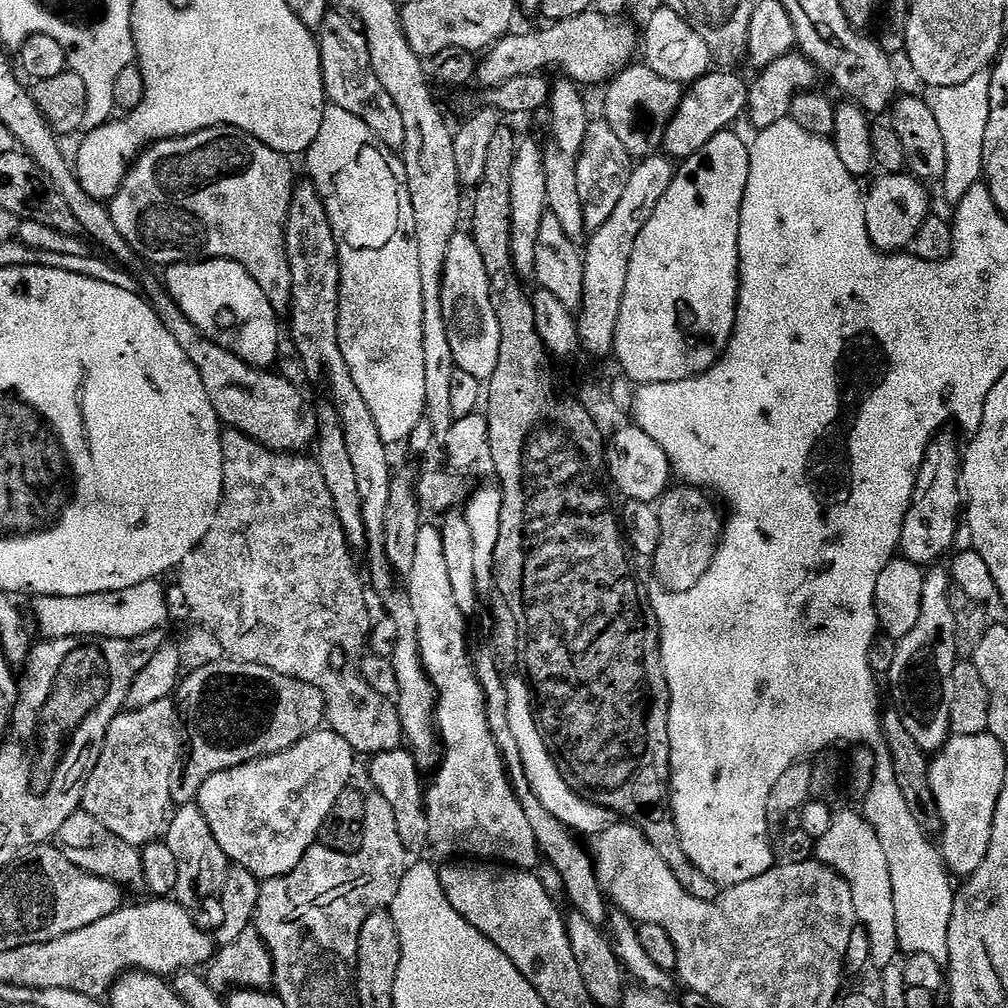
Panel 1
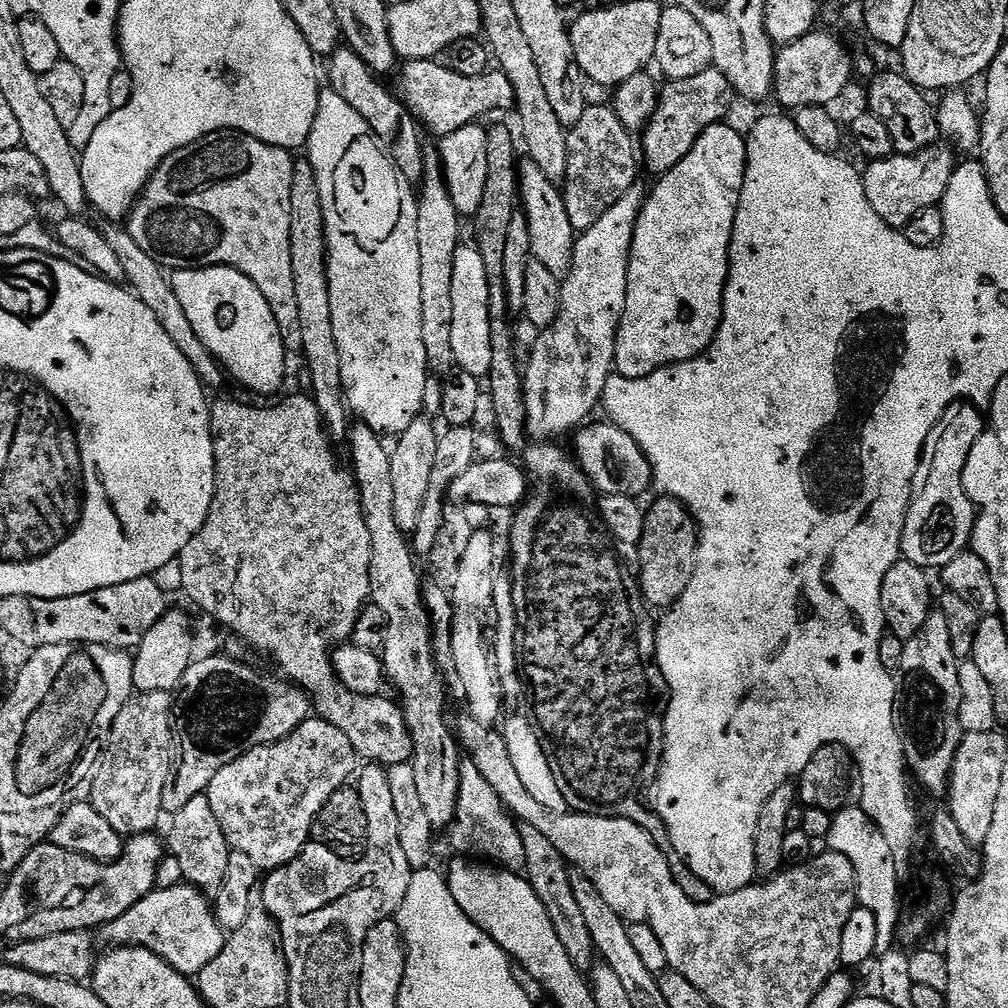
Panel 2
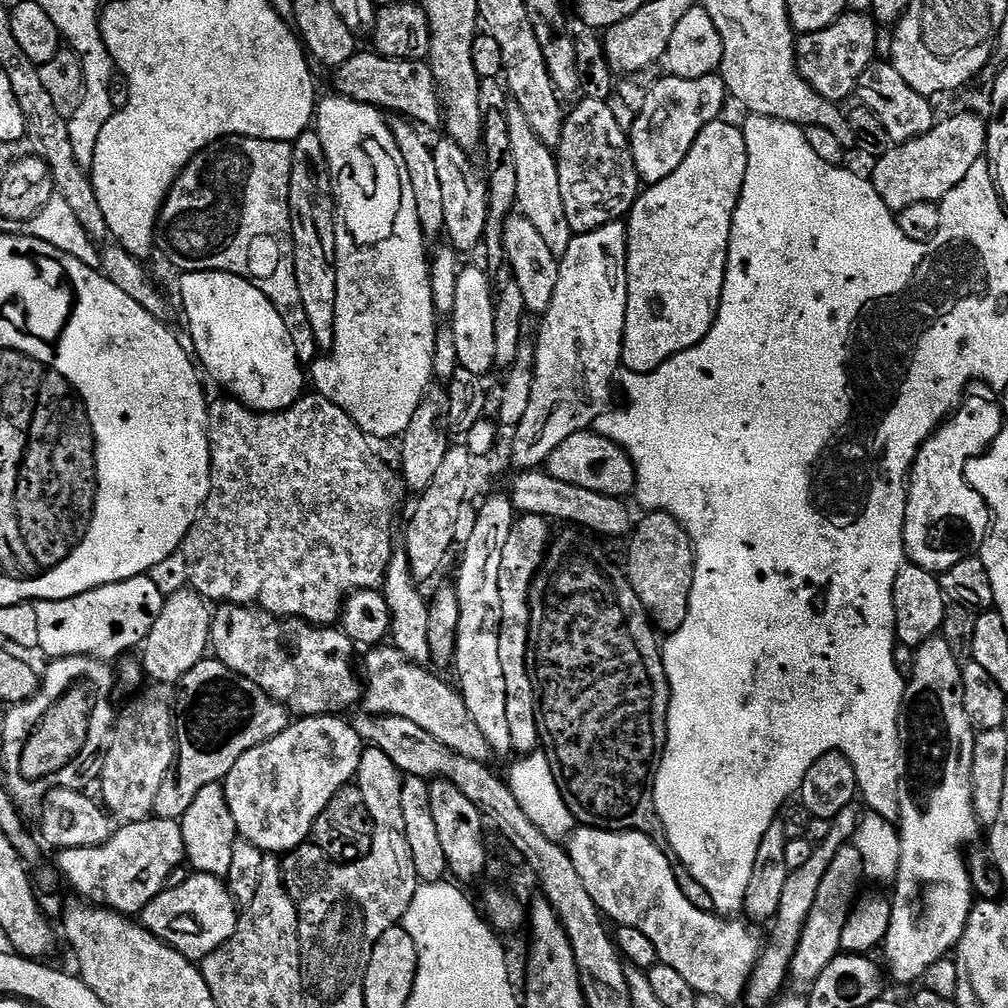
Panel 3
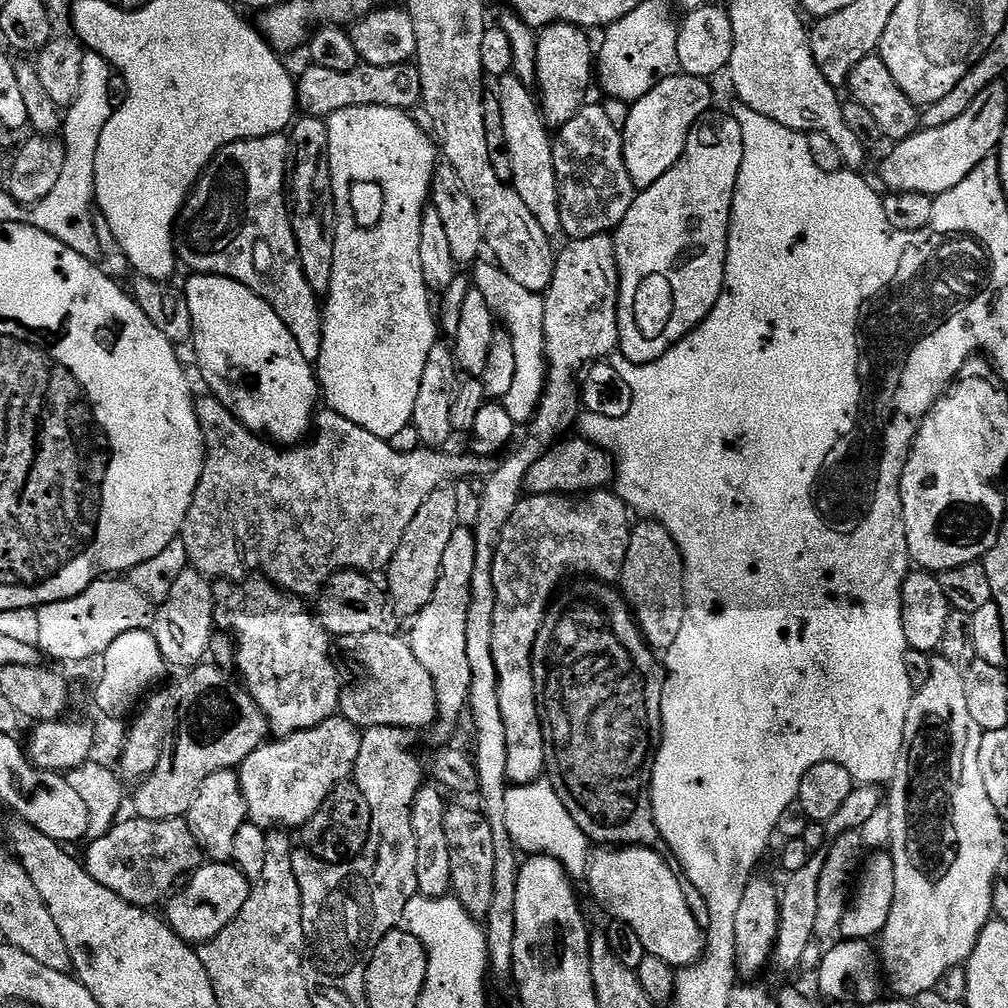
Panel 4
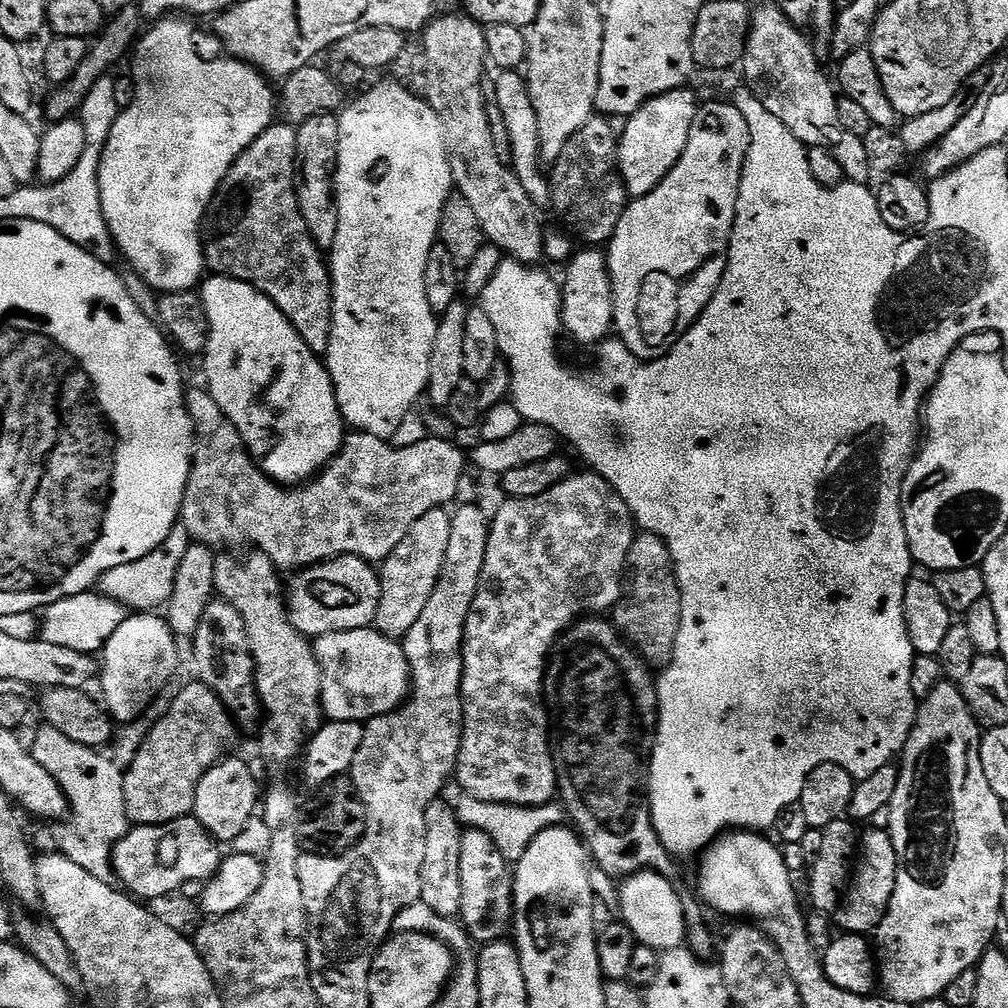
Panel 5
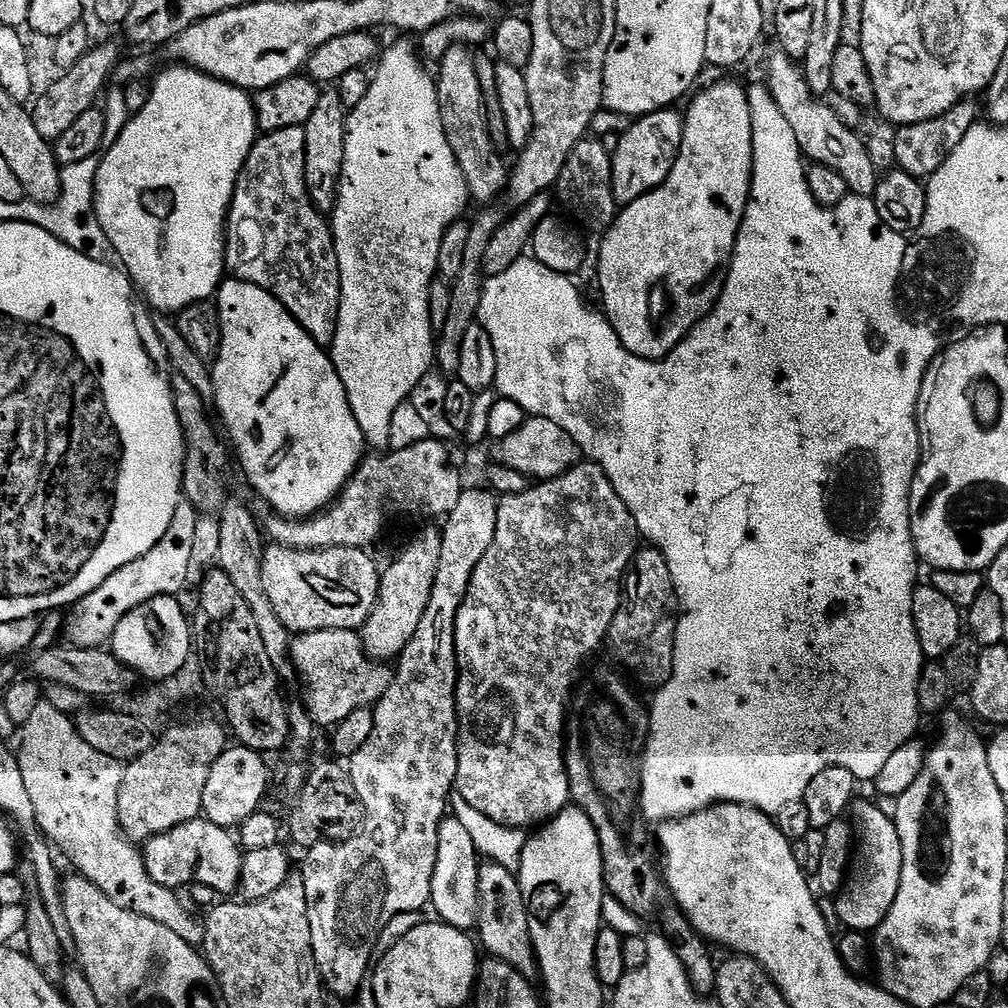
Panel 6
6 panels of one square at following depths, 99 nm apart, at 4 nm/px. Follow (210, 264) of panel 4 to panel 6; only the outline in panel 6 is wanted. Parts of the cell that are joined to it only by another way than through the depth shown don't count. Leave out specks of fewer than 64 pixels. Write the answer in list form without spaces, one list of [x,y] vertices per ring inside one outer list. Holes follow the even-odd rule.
[[[287,128],[261,135],[252,148],[248,161],[244,163],[244,169],[240,171],[240,177],[236,179],[236,189],[232,195],[232,207],[228,210],[226,221],[226,247],[224,249],[224,262],[227,271],[237,280],[245,280],[262,290],[266,290],[278,302],[282,302],[285,310],[293,316],[299,324],[310,334],[310,338],[321,346],[331,345],[336,333],[338,322],[338,310],[340,309],[340,271],[338,270],[338,254],[332,237],[332,225],[326,219],[325,213],[319,212],[306,190],[306,134],[303,128]]]

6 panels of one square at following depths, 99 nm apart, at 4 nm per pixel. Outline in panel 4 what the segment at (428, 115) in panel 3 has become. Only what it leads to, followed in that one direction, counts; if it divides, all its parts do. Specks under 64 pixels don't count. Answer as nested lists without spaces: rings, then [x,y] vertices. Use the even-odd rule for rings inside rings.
[[[415,63],[398,66],[370,66],[359,64],[354,70],[326,70],[323,66],[308,66],[296,80],[296,98],[298,108],[303,115],[327,118],[338,110],[357,108],[358,106],[390,106],[412,110],[421,103],[422,78]]]

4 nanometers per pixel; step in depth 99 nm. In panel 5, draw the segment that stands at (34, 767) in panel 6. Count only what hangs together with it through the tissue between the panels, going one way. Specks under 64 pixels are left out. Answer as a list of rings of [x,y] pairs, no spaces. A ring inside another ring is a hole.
[[[40,726],[40,729],[36,732],[36,737],[30,740],[30,751],[32,757],[38,762],[38,766],[42,766],[42,770],[46,770],[54,778],[54,782],[58,782],[58,786],[62,788],[66,798],[68,799],[69,813],[67,817],[55,825],[56,828],[52,832],[52,840],[54,843],[55,851],[59,852],[60,855],[70,858],[70,862],[74,862],[77,866],[82,866],[82,870],[88,871],[90,874],[94,874],[94,878],[98,878],[102,882],[112,884],[114,880],[114,873],[112,871],[112,852],[116,849],[116,843],[119,842],[125,834],[128,833],[130,827],[130,821],[126,814],[126,798],[124,797],[124,772],[121,769],[116,769],[110,761],[107,760],[103,755],[103,751],[95,748],[87,748],[82,746],[78,742],[74,742],[70,738],[66,738],[66,734],[62,734],[62,730],[54,730],[47,726]]]

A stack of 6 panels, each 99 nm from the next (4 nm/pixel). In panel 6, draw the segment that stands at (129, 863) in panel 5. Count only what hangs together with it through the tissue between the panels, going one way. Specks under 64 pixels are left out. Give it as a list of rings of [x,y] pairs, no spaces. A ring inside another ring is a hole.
[[[197,818],[182,826],[174,826],[174,830],[146,841],[142,851],[150,878],[173,890],[183,889],[192,883],[212,886],[219,894],[235,893],[239,889],[244,852],[229,829],[209,820]]]

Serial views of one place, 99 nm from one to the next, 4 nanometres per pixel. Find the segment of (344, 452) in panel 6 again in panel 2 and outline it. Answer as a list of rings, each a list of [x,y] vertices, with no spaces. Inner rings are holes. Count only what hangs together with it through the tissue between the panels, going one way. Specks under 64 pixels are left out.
[[[182,268],[170,276],[174,294],[194,326],[194,334],[210,350],[221,369],[244,388],[260,396],[272,396],[284,384],[289,353],[282,342],[274,310],[246,274],[233,268]]]

